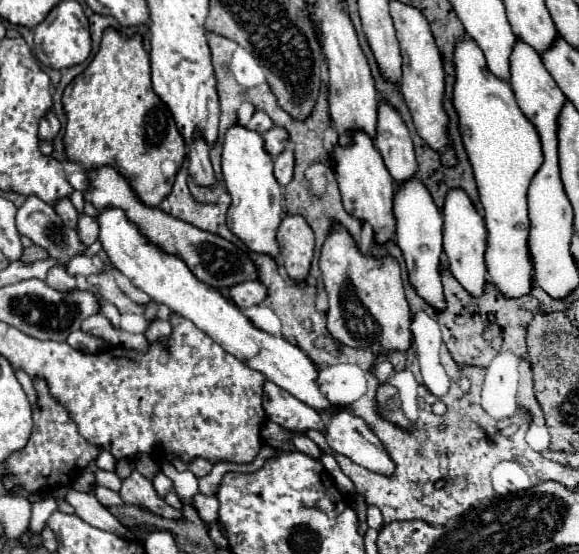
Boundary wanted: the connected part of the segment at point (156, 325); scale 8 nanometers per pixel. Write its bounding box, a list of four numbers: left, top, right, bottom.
[145,319,169,341]

